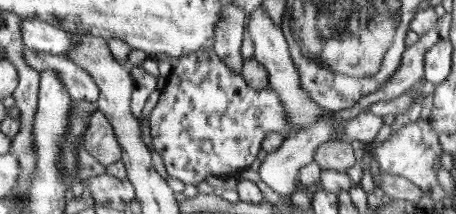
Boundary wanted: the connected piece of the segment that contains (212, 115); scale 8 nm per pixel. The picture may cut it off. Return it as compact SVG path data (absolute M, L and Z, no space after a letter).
M212 47L201 49L200 51L186 55L176 61L172 61L171 63L173 65L172 72L168 76L166 87L161 90L159 100L153 108L149 119L153 149L161 155L166 171L170 177L176 177L176 179L180 179L180 181L183 181L185 184L195 186L201 181L204 181L207 175L215 175L216 177L220 176L222 178L236 178L239 173L244 170L244 168L250 167L250 165L254 163L254 160L257 158L258 151L260 151L261 145L263 144L265 133L278 132L281 133L285 139L286 137L290 137L289 127L291 125L289 125L287 123L287 119L285 119L287 115L285 115L282 100L279 98L279 95L275 92L275 90L269 85L260 91L252 89L252 87L248 86L247 82L244 81L242 74L232 71L231 67L228 66L228 63L224 62L223 59L220 58L220 55L216 53Z

